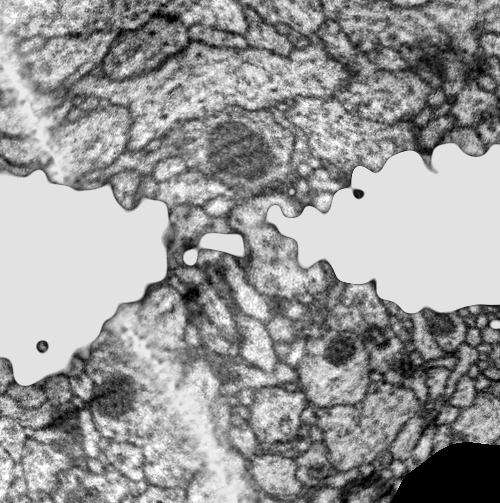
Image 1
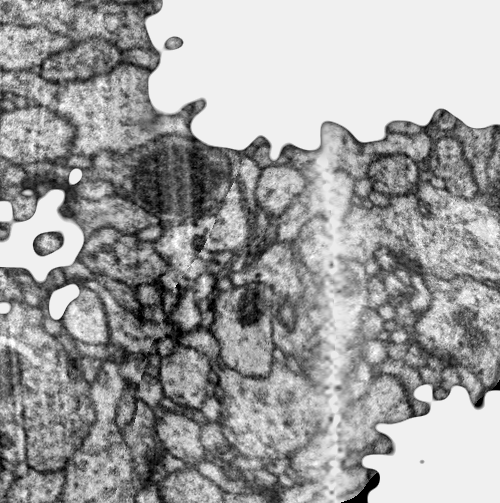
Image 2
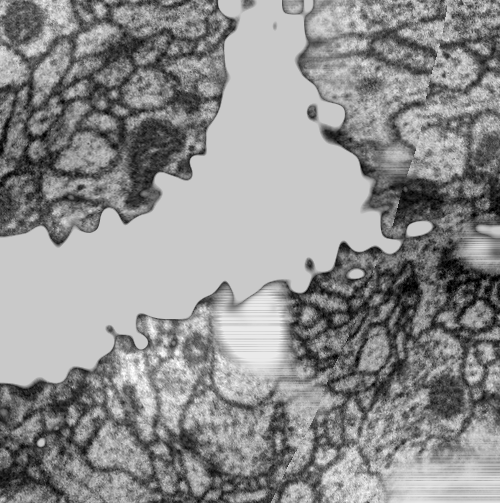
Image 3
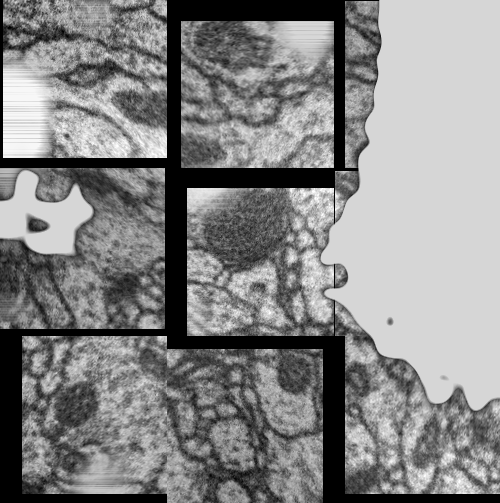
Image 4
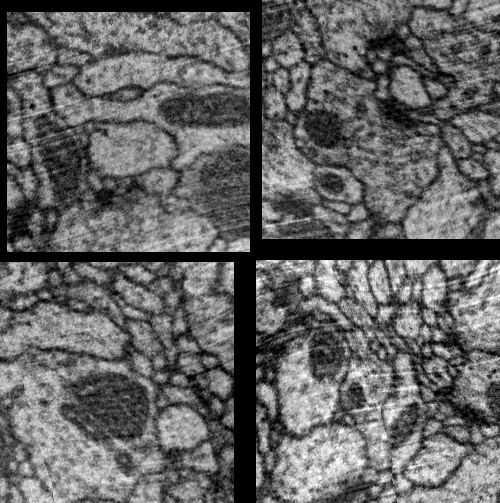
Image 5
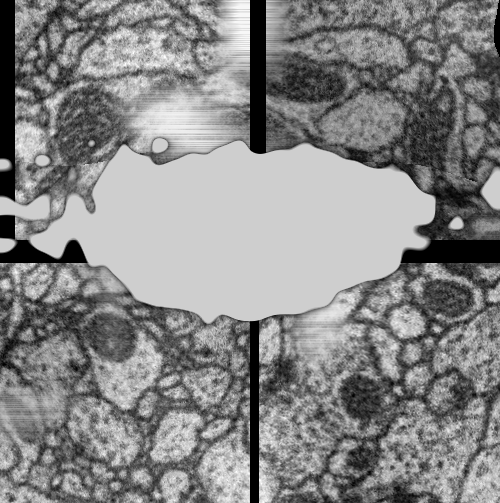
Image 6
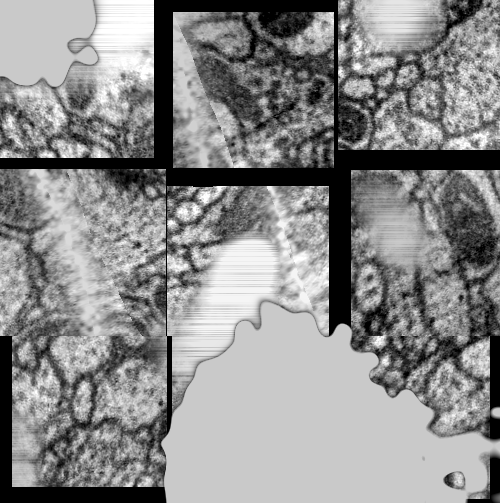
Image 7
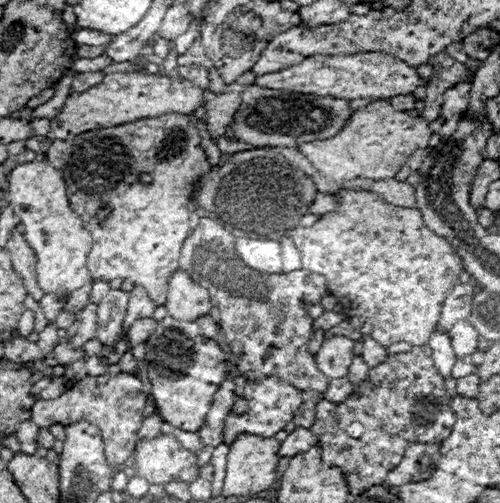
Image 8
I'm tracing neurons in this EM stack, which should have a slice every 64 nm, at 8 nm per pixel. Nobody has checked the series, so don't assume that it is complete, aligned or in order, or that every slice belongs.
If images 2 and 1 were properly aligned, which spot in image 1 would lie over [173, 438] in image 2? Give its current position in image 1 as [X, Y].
[270, 479]

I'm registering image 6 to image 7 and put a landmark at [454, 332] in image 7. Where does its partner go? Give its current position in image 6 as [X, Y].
[388, 49]

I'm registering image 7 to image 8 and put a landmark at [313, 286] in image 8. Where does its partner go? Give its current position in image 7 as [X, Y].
[268, 155]

